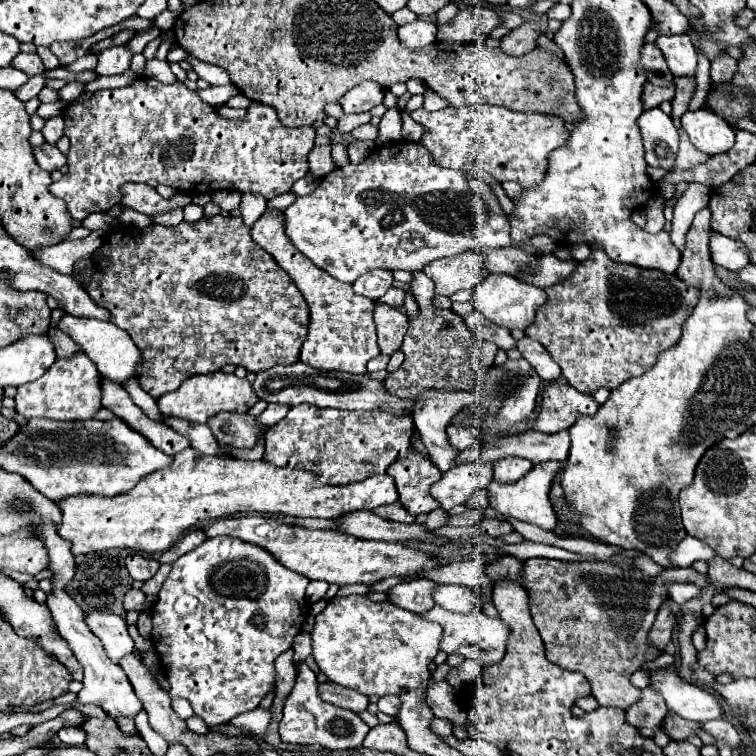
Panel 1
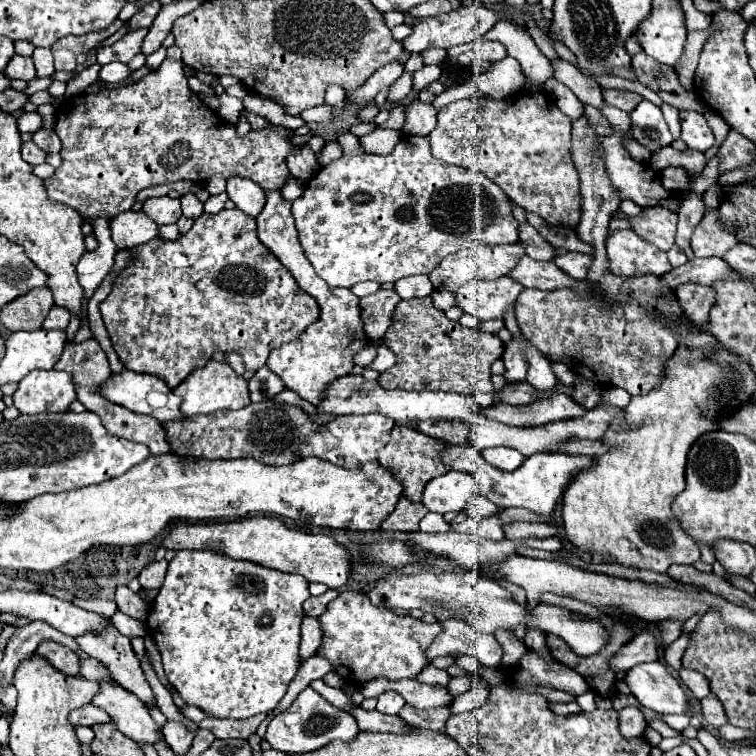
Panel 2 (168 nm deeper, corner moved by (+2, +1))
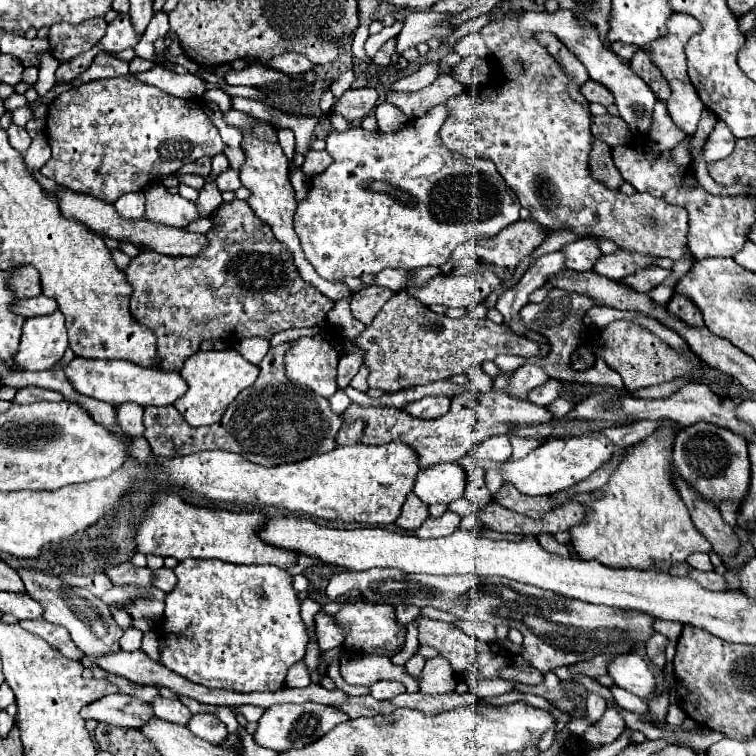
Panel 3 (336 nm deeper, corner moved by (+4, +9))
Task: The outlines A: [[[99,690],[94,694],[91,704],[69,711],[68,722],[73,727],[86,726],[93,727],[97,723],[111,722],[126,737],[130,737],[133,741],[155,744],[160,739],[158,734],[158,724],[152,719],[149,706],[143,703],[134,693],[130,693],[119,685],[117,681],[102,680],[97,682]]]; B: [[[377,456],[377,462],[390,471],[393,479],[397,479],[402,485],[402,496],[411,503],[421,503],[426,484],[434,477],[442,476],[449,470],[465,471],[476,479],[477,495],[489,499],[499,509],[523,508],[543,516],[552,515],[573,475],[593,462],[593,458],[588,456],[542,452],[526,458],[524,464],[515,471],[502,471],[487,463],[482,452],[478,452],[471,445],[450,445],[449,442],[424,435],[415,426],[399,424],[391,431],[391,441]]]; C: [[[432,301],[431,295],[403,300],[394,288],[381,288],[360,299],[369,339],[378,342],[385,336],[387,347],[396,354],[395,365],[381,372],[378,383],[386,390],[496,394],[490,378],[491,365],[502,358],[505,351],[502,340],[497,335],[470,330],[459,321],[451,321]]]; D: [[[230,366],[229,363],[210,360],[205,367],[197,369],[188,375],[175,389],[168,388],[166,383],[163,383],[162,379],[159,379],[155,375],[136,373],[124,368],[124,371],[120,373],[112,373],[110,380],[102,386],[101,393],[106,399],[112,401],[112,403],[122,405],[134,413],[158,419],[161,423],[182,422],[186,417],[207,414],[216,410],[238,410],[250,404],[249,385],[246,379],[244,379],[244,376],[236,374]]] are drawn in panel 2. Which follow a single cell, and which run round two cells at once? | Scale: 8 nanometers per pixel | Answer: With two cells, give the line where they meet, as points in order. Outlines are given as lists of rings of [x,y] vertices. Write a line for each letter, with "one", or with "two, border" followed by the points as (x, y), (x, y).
A: two, border (90, 704), (101, 708), (111, 721)
B: two, border (445, 443), (440, 452), (440, 460), (449, 469)
C: two, border (402, 299), (396, 305), (393, 320), (387, 327), (385, 335)
D: two, border (172, 389), (180, 399), (178, 409), (184, 417)

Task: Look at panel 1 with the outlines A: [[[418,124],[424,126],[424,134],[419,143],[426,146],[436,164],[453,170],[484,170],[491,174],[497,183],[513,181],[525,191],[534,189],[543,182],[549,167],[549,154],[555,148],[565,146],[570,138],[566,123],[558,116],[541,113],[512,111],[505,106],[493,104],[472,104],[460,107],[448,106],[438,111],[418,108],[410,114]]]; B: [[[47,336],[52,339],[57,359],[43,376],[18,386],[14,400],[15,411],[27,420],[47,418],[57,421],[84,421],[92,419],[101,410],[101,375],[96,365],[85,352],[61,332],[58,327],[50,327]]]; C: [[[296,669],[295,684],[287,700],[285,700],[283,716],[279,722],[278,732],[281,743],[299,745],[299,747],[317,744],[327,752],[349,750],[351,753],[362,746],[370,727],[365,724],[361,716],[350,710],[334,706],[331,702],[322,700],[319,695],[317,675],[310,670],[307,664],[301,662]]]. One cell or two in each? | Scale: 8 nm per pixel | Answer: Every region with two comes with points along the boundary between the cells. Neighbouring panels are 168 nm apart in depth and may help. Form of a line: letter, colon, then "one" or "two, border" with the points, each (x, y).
A: one
B: two, border (83, 351), (77, 352), (68, 358), (57, 359)
C: one

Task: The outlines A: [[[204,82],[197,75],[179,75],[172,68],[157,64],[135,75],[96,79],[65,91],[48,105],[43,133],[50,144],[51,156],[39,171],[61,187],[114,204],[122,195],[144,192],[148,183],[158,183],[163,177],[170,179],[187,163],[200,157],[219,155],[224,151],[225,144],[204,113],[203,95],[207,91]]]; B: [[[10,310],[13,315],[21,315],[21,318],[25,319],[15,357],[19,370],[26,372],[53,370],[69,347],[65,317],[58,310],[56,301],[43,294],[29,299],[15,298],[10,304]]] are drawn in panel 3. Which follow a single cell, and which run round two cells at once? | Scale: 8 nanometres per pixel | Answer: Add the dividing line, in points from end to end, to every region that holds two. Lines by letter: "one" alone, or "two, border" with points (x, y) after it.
A: two, border (133, 76), (175, 96), (202, 100)
B: two, border (57, 310), (47, 314), (28, 316), (25, 319)

